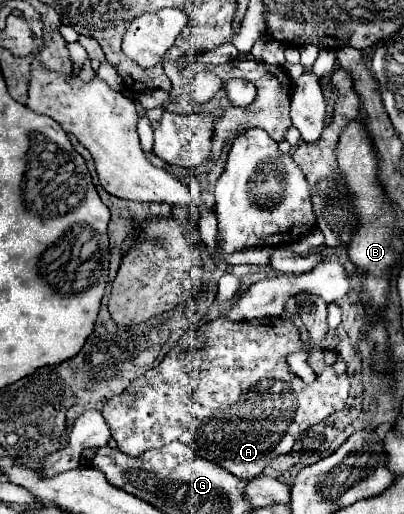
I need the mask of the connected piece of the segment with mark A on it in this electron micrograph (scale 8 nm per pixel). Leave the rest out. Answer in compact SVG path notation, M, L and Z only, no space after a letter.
M274 317L252 323L224 323L224 319L218 319L204 323L204 327L208 327L208 339L212 339L212 347L208 347L204 355L196 355L194 351L184 355L184 359L180 359L180 355L166 355L160 365L144 373L140 395L136 395L132 403L122 403L122 399L116 397L104 405L102 411L112 425L112 437L116 439L118 449L126 455L138 457L150 447L182 441L204 459L220 463L232 475L248 481L260 475L274 457L290 453L304 431L344 409L350 381L346 365L338 353L320 349L312 353L310 363L318 373L318 379L312 385L302 383L288 371L288 365L284 363L288 351L302 347L300 333L290 319Z

